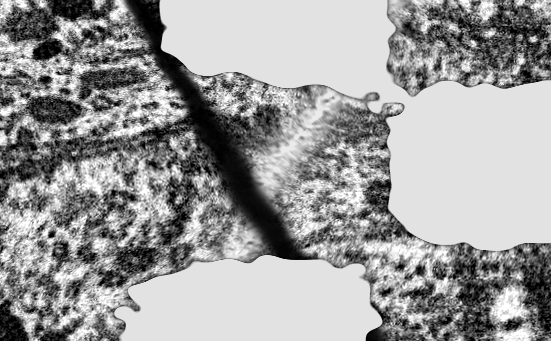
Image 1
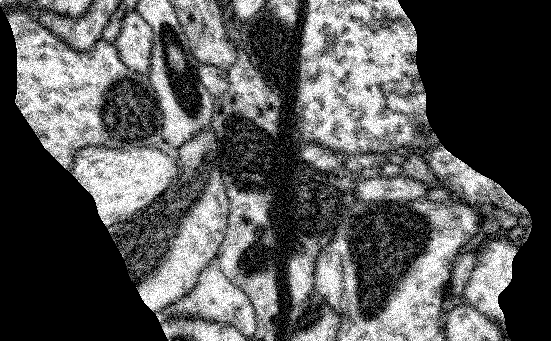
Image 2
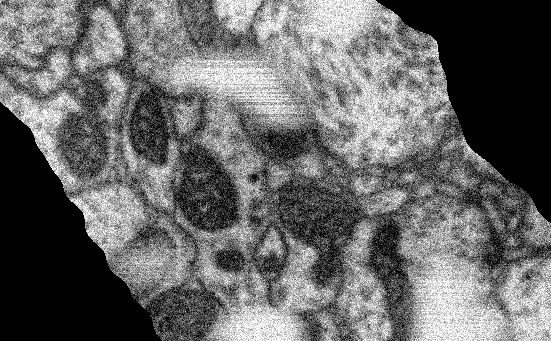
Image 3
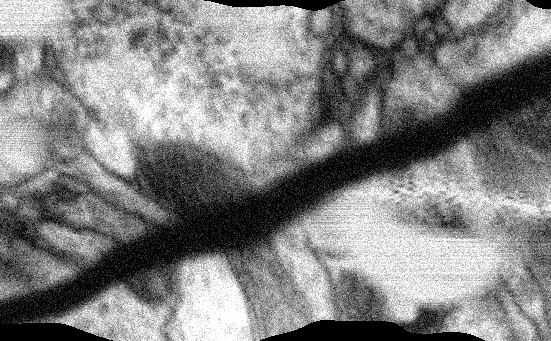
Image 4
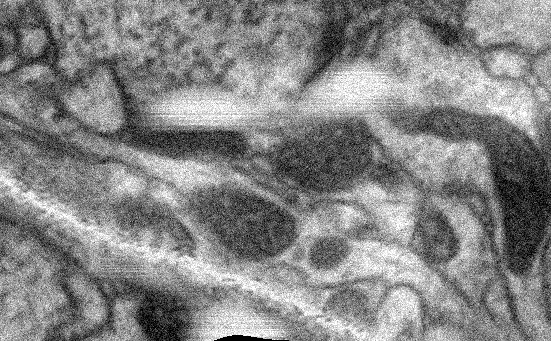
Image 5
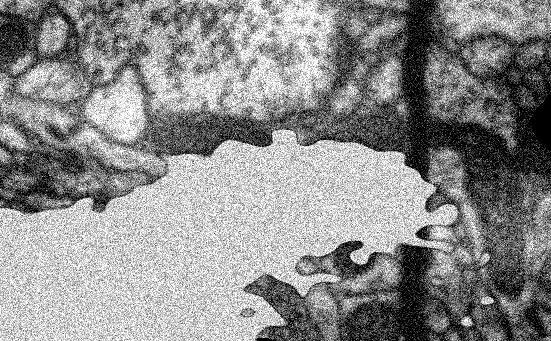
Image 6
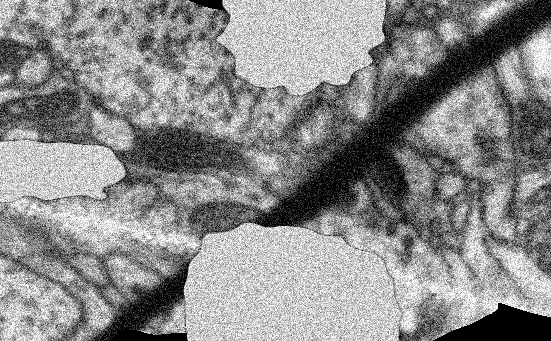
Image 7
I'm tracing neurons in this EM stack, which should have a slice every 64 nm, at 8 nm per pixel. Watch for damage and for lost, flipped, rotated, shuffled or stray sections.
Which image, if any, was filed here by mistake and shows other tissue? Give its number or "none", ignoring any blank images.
1

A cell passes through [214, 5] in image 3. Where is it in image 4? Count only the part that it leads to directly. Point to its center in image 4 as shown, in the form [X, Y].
[112, 143]

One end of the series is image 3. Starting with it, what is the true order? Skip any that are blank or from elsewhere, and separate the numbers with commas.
3, 5, 6, 4, 7, 2

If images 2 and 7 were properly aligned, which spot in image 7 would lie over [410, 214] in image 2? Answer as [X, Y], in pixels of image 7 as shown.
[392, 78]

